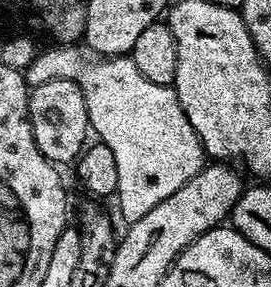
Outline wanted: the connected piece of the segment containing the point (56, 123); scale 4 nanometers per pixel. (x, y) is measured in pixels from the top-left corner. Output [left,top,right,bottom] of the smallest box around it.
[29,78,91,166]

